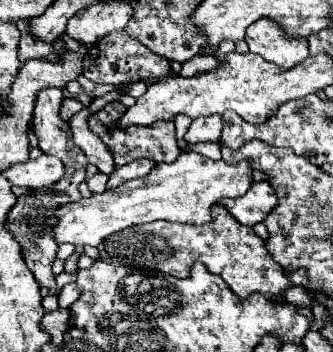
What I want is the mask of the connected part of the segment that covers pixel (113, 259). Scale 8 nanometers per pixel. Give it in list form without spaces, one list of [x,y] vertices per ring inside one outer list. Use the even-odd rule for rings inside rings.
[[[222,205],[213,206],[211,216],[212,221],[201,226],[157,220],[145,226],[125,228],[99,244],[99,260],[137,268],[145,266],[175,278],[187,278],[191,264],[203,262],[207,270],[221,276],[239,298],[247,298],[251,292],[261,292],[269,298],[281,296],[291,282],[283,274],[283,268],[273,262],[271,254],[265,250],[265,242],[255,236],[253,228],[239,224]]]

